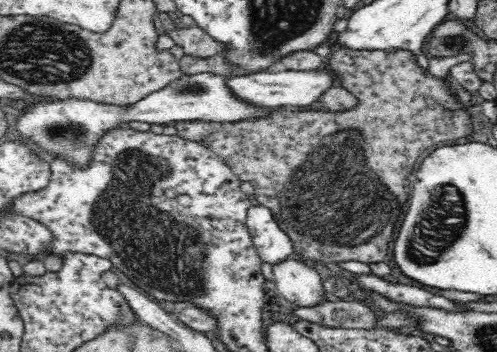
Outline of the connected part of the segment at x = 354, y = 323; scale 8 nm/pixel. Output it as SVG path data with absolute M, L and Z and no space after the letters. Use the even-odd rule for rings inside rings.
M327 302L317 308L297 308L295 314L301 322L313 322L325 328L343 328L343 330L373 330L377 322L375 312L367 308L363 302Z

